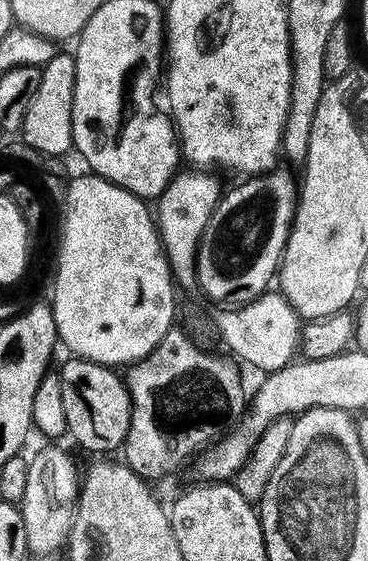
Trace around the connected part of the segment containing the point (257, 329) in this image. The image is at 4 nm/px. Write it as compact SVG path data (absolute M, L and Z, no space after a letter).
M266 291L258 300L236 310L221 310L217 316L217 332L221 340L238 356L242 365L250 364L261 374L279 371L298 355L302 321L289 301L276 291Z

